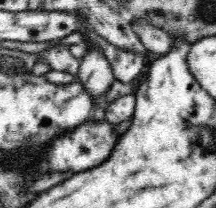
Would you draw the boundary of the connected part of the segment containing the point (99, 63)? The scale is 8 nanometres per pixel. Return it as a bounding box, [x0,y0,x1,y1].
[75,48,114,101]

